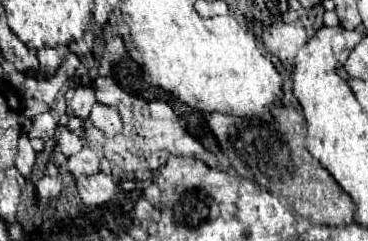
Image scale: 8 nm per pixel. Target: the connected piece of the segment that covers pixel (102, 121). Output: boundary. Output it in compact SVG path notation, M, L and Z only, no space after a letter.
M94 103L92 113L90 113L90 123L106 135L116 135L122 129L118 111L114 107L102 105L102 103Z

